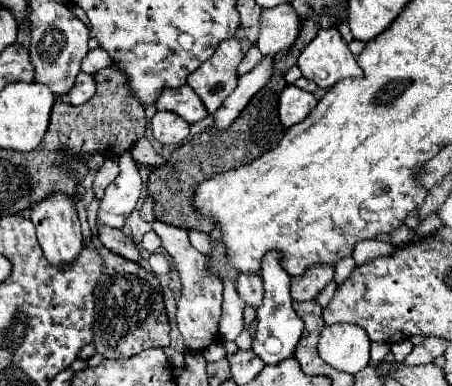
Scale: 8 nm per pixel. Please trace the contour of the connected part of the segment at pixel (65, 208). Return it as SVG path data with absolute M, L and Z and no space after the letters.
M53 195L51 199L43 199L43 203L37 203L31 209L31 221L37 227L39 245L51 265L63 267L79 259L83 249L83 237L81 237L81 225L77 219L77 209L73 199L67 199L65 195Z

